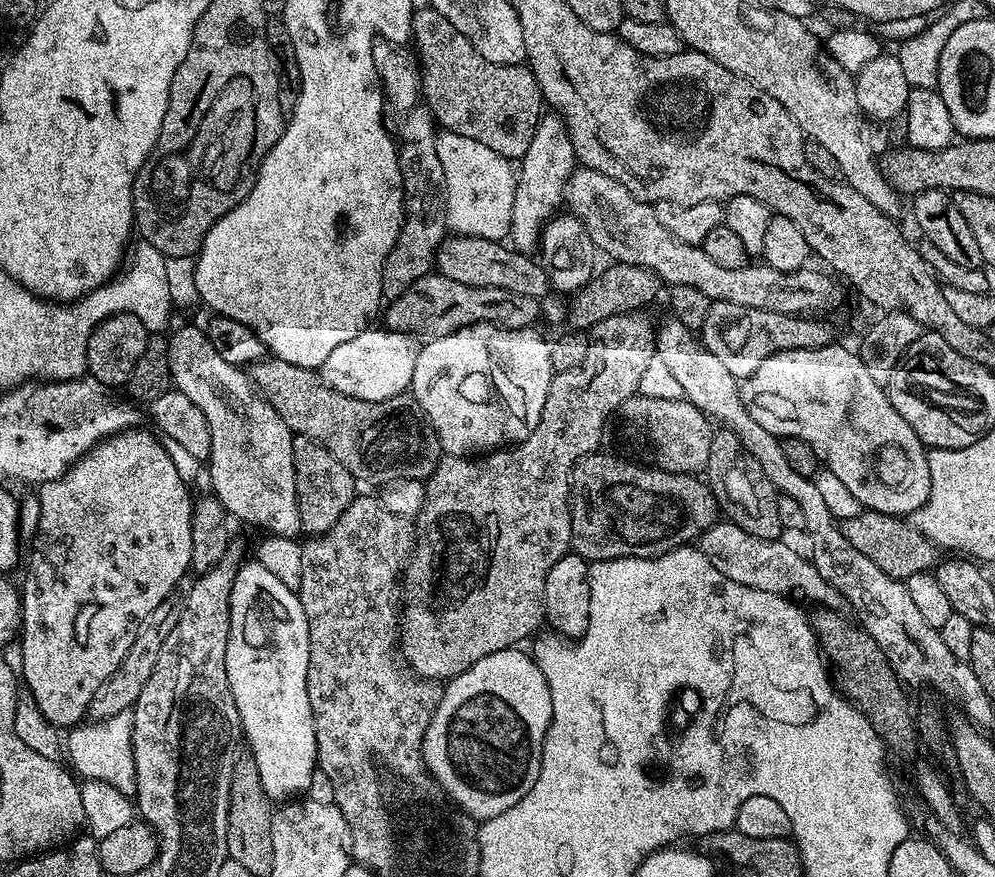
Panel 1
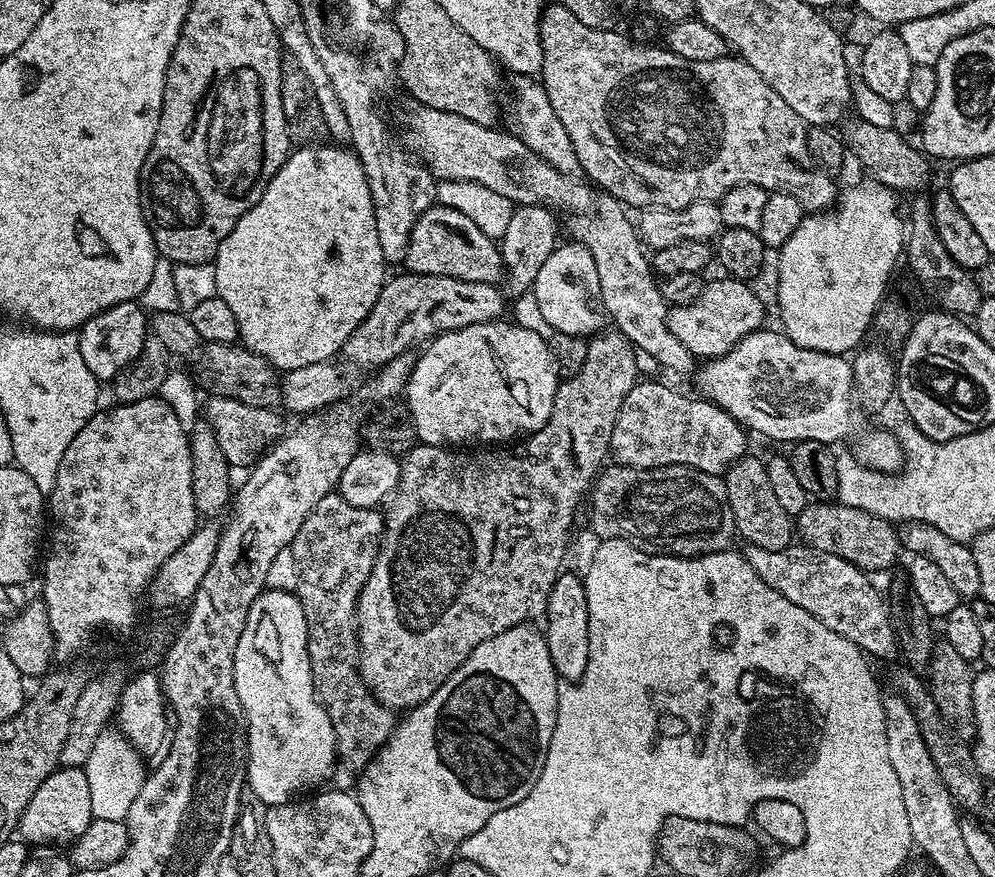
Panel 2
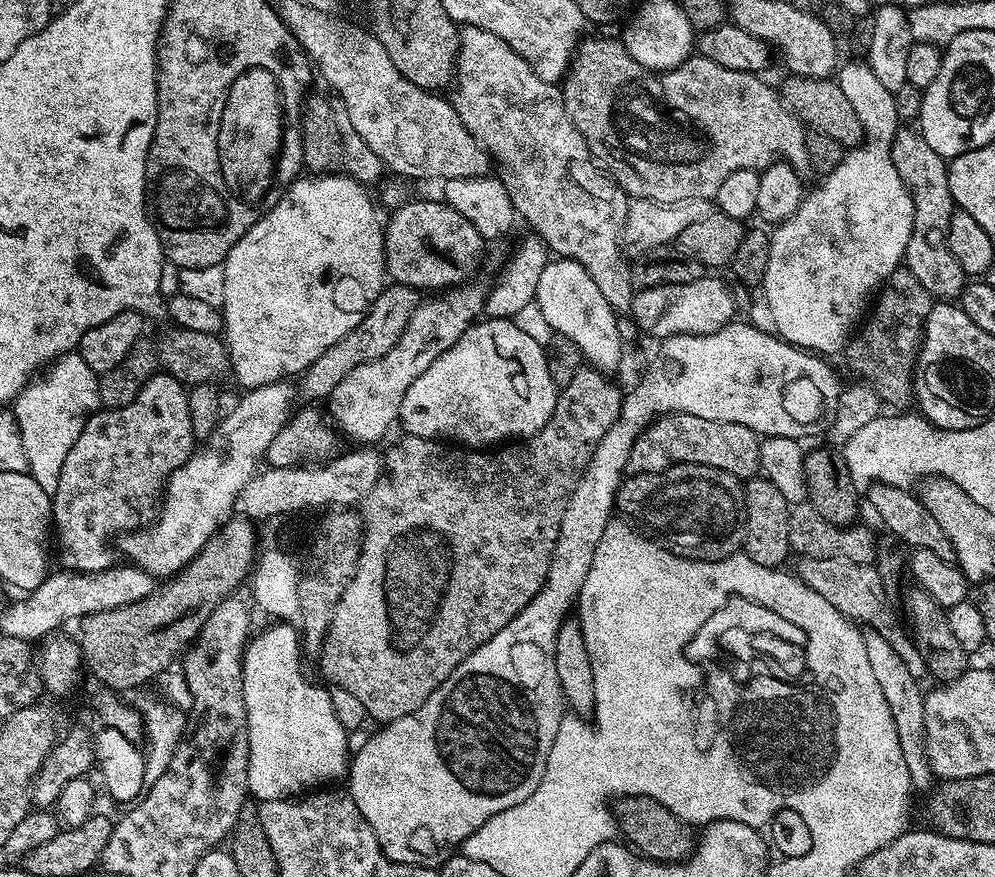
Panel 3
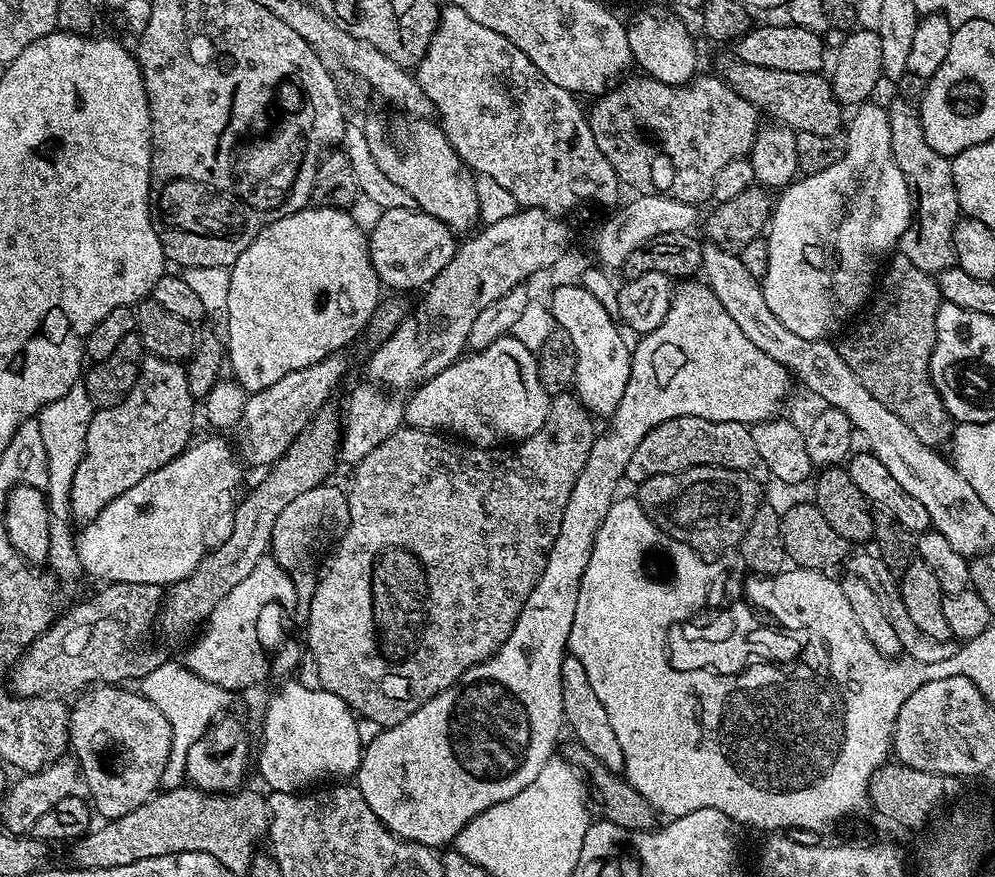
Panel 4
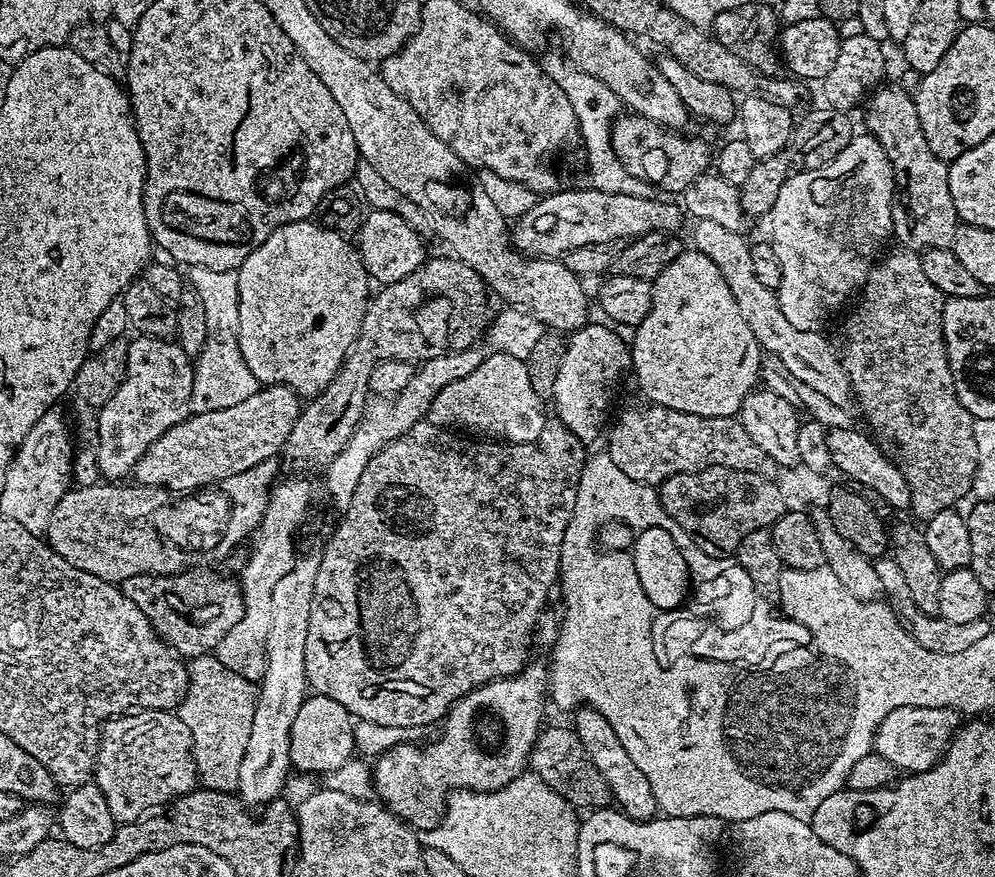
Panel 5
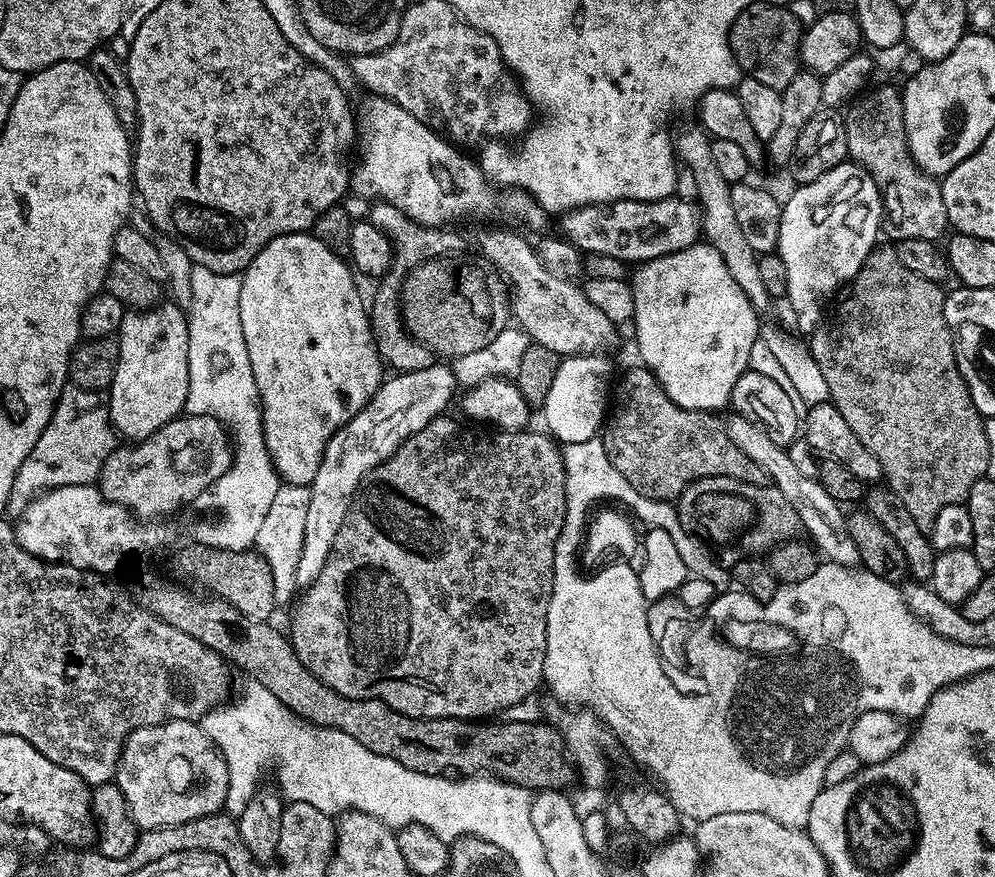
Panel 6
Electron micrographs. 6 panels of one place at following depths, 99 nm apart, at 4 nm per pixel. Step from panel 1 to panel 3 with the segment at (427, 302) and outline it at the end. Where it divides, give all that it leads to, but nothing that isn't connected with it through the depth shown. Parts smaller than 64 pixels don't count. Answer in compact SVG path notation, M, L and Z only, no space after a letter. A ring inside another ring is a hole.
M389 283L380 291L374 303L368 307L362 322L358 322L358 326L354 326L350 334L334 342L334 346L330 346L330 350L326 350L326 354L322 354L322 358L318 358L308 371L299 377L299 391L303 395L305 392L312 399L309 401L323 401L331 396L334 386L338 386L338 382L342 382L342 378L346 378L346 374L350 374L354 366L362 366L374 358L382 358L382 354L386 354L386 350L390 350L390 346L394 346L398 338L402 338L402 330L406 330L410 322L410 314L414 314L421 300L421 293L410 285Z

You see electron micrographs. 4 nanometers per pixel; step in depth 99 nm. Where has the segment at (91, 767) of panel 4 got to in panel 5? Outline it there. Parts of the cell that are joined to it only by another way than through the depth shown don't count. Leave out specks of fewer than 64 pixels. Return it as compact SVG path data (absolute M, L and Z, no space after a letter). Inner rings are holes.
M153 708L137 710L127 716L109 720L100 729L100 745L96 747L94 783L101 788L106 806L110 806L110 814L115 818L117 825L142 820L145 816L187 795L197 787L198 777L197 757L194 755L192 738L186 723L180 720L175 711L159 712Z

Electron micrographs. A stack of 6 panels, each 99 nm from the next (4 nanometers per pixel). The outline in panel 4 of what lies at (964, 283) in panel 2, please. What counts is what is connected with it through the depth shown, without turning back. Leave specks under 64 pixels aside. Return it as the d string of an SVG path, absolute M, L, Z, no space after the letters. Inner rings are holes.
M896 100L887 105L890 126L890 150L898 170L908 183L914 201L914 226L902 234L898 245L899 255L910 258L914 266L923 272L938 274L956 264L954 250L954 226L961 218L958 190L954 186L952 162L949 157L938 154L922 130L922 122L917 109L904 100Z

